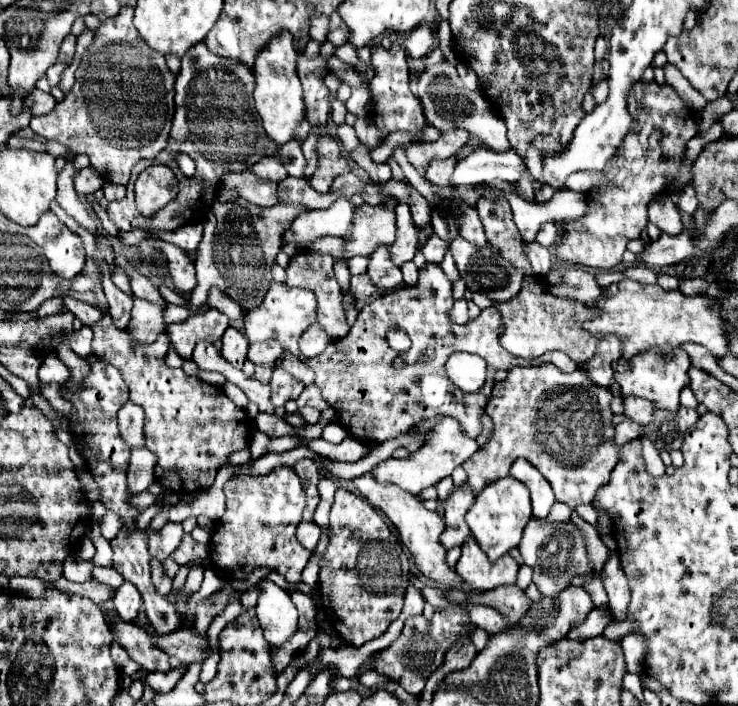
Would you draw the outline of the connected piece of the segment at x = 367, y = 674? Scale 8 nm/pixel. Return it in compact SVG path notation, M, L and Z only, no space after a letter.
M367 670L364 673L362 673L358 677L361 684L363 684L366 687L378 687L382 684L386 684L389 682L394 682L393 680L389 679L386 676L381 675L380 673L376 672L375 670Z

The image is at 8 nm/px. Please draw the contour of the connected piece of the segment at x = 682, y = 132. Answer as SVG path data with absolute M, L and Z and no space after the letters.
M640 81L626 96L628 111L634 118L632 127L614 159L608 161L608 167L604 167L608 187L588 195L588 215L584 219L566 223L566 233L556 247L560 263L578 263L596 269L614 269L620 265L626 243L640 237L640 231L648 225L648 201L674 183L686 143L698 131L694 113L678 99L676 93L672 93L668 85L658 87L652 83L648 95L647 85Z

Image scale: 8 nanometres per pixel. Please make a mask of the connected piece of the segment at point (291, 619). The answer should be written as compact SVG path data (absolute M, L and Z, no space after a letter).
M262 581L260 587L262 593L256 603L260 627L264 629L264 637L270 645L282 645L298 629L298 611L288 591L280 589L272 581Z

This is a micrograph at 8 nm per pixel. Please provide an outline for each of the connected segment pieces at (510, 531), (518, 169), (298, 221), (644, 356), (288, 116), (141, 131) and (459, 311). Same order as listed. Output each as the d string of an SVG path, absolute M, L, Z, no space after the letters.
M504 477L504 479L490 483L476 497L476 503L466 513L466 523L468 523L474 539L478 541L480 549L488 555L488 559L498 561L510 549L518 547L518 543L522 539L522 531L530 517L532 517L532 507L530 507L528 489L520 481L516 481L512 477Z
M482 147L458 159L454 173L450 177L450 185L460 187L474 183L492 183L496 179L516 183L522 171L526 171L526 167L512 149L504 153L496 153Z
M340 197L330 209L308 209L300 213L288 227L284 227L282 243L306 249L326 235L348 235L352 225L354 205L346 197Z
M676 349L672 355L662 355L656 351L646 351L640 355L634 355L630 361L618 359L614 365L614 381L620 387L622 397L646 397L654 401L660 409L670 409L674 411L678 407L678 395L680 389L688 385L688 369L690 369L690 359L688 353L682 349Z
M288 31L274 37L268 43L268 47L264 47L264 51L260 51L252 69L254 69L254 75L256 75L254 101L256 101L256 111L262 117L262 127L268 133L270 139L274 139L278 145L282 145L282 143L294 139L296 127L306 117L304 89L302 89L298 69L296 69L294 37Z
M122 7L118 15L106 19L96 31L96 39L88 49L88 55L84 55L88 61L80 63L72 91L64 101L56 103L52 113L32 117L30 129L46 139L66 145L74 153L86 153L90 165L94 161L96 171L106 181L126 185L132 167L140 159L156 157L166 147L174 115L176 75L152 71L140 73L134 69L134 57L144 51L142 39L132 25L132 7Z
M460 299L460 301L456 301L454 303L454 307L452 307L452 311L450 311L450 317L452 317L452 321L456 321L456 323L466 323L470 317L468 317L468 307L466 307L466 301L464 299Z

